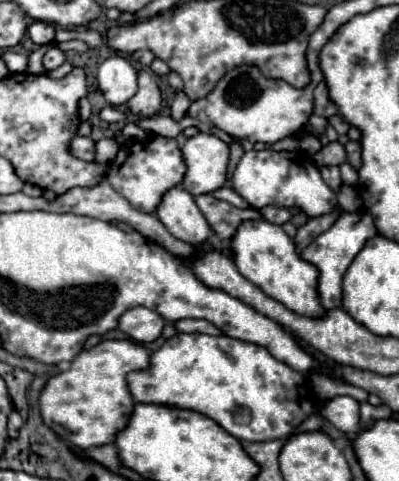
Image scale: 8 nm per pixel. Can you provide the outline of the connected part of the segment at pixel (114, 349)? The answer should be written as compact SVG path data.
M103 340L91 350L83 350L67 372L53 376L41 390L39 406L43 420L67 444L89 450L113 444L117 434L127 426L135 400L127 386L127 374L149 368L149 352L135 340Z

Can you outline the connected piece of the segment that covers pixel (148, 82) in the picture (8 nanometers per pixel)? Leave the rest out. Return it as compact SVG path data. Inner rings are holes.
M143 68L139 72L139 90L127 102L127 106L139 118L153 116L159 110L159 106L161 106L161 92L159 92L157 82L153 80L153 72L151 70Z

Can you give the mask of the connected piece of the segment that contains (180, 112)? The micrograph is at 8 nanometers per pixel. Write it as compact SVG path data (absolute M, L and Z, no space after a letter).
M175 92L175 98L173 98L173 104L171 104L171 116L175 120L181 120L187 112L187 106L191 104L191 100L187 98L185 92Z

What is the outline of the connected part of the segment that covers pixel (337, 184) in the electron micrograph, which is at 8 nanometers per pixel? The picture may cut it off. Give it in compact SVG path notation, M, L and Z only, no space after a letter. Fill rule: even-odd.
M323 166L321 168L323 180L327 182L327 186L331 186L331 190L339 192L341 188L341 174L339 174L339 166Z

